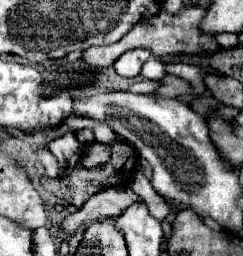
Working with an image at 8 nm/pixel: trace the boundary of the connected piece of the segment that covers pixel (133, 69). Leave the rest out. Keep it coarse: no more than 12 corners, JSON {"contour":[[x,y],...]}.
{"contour":[[145,49],[125,51],[115,69],[123,77],[141,73],[151,57]]}

